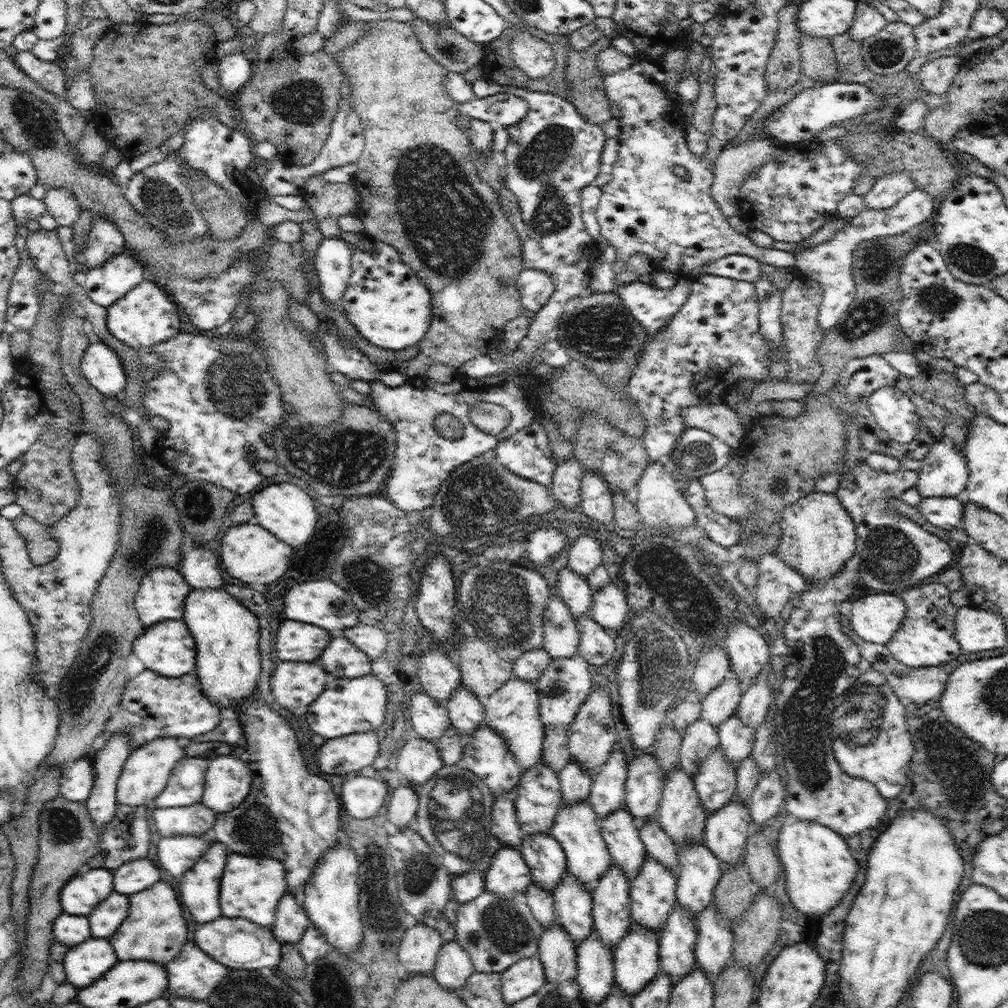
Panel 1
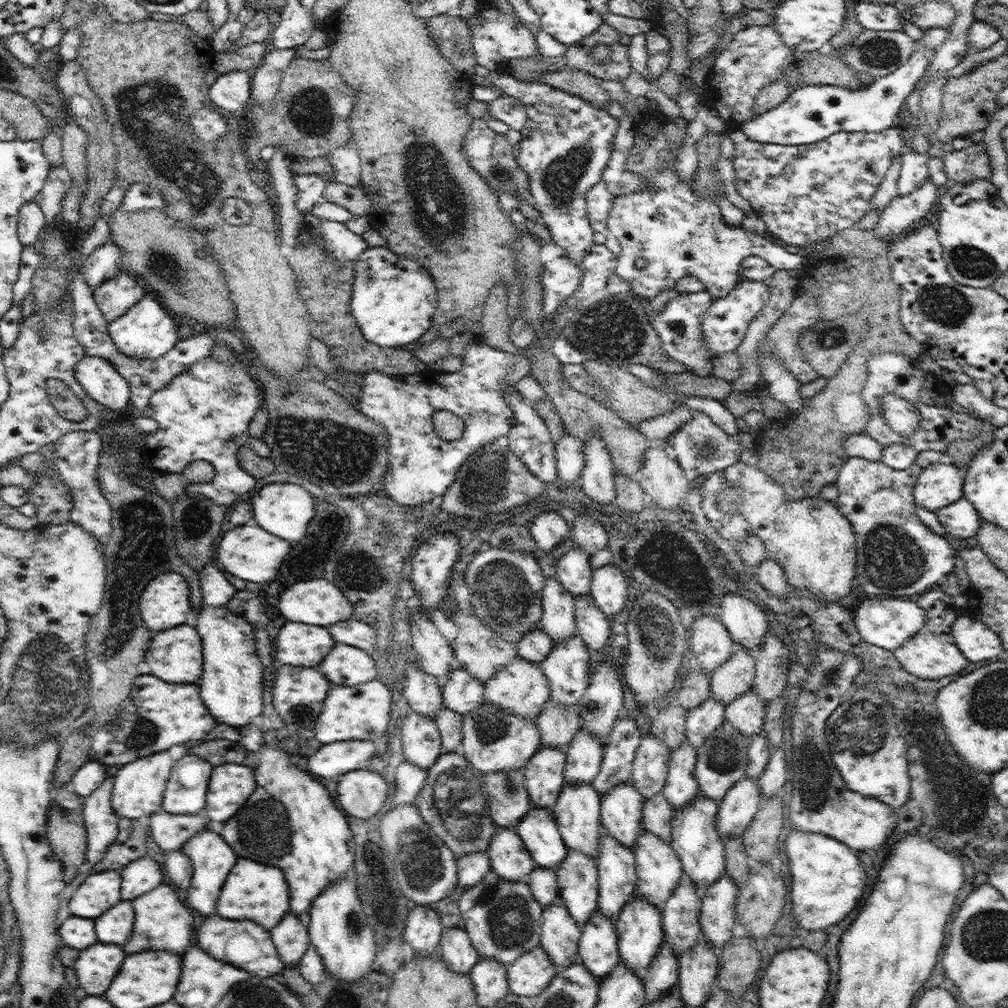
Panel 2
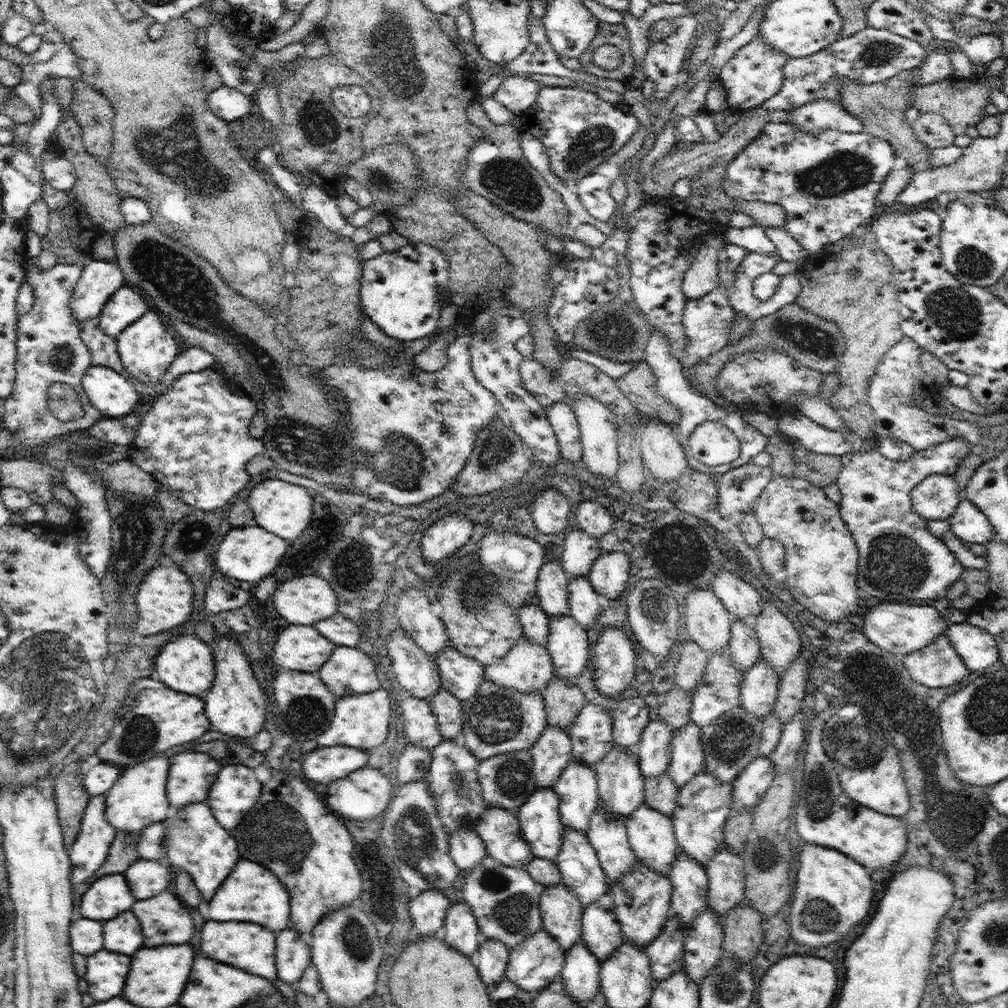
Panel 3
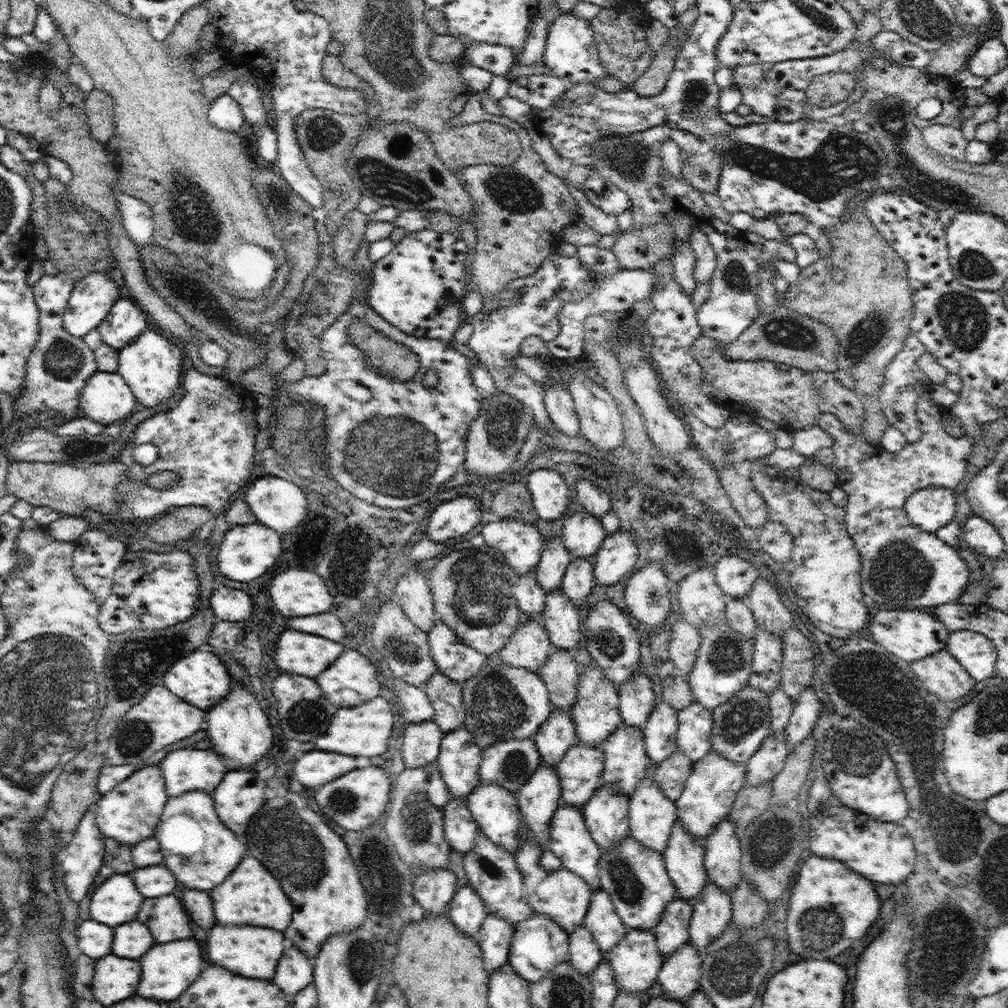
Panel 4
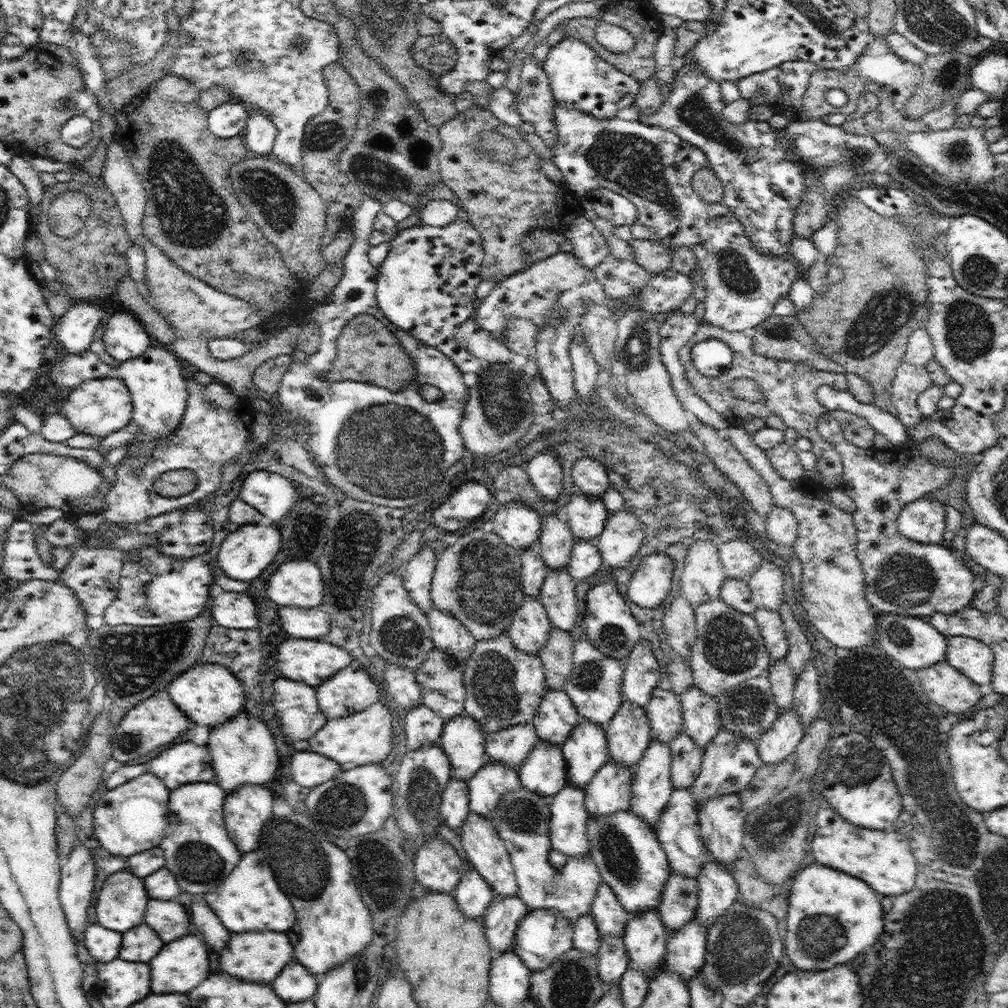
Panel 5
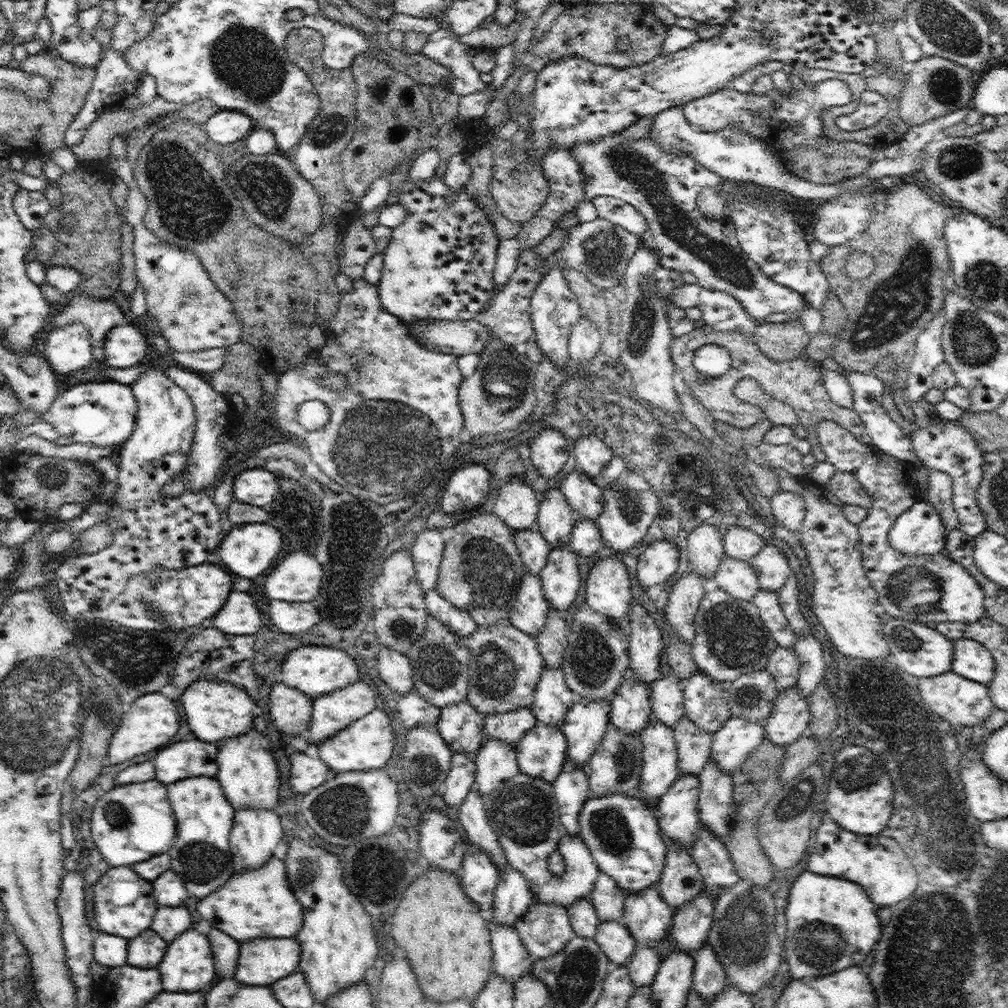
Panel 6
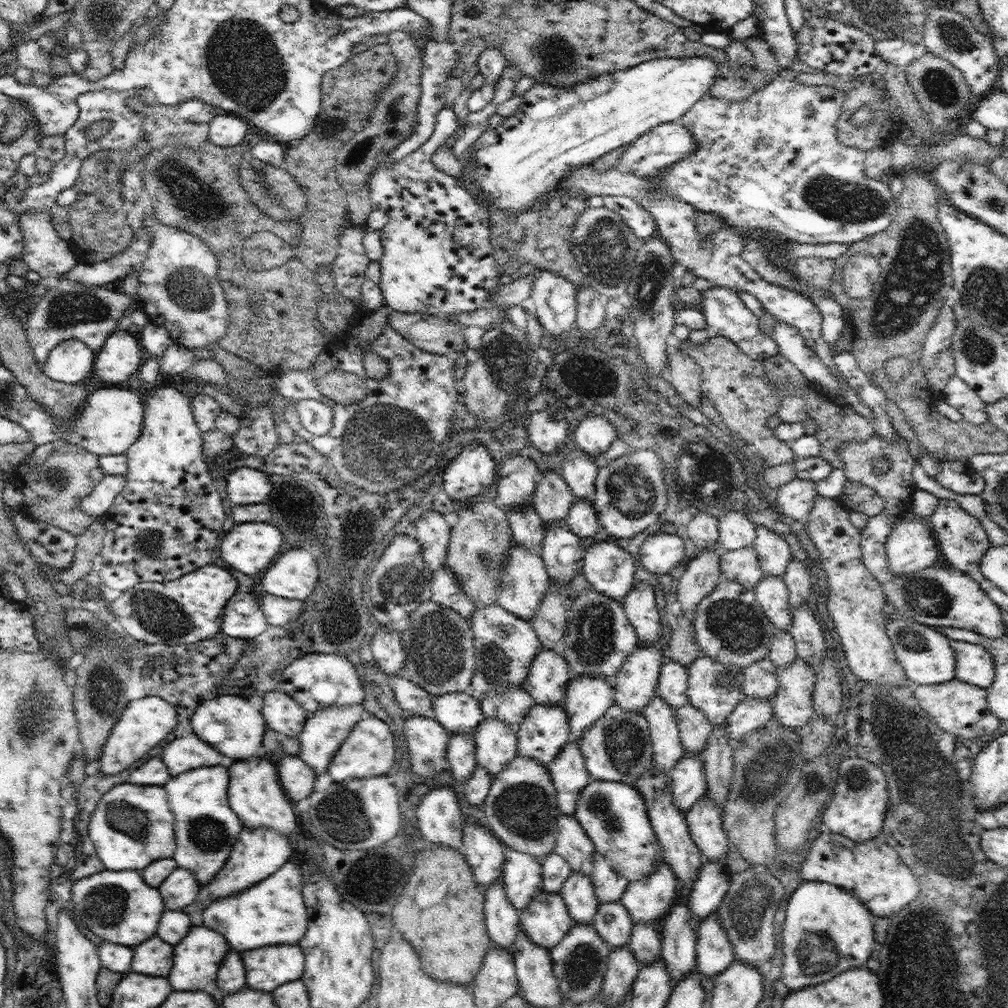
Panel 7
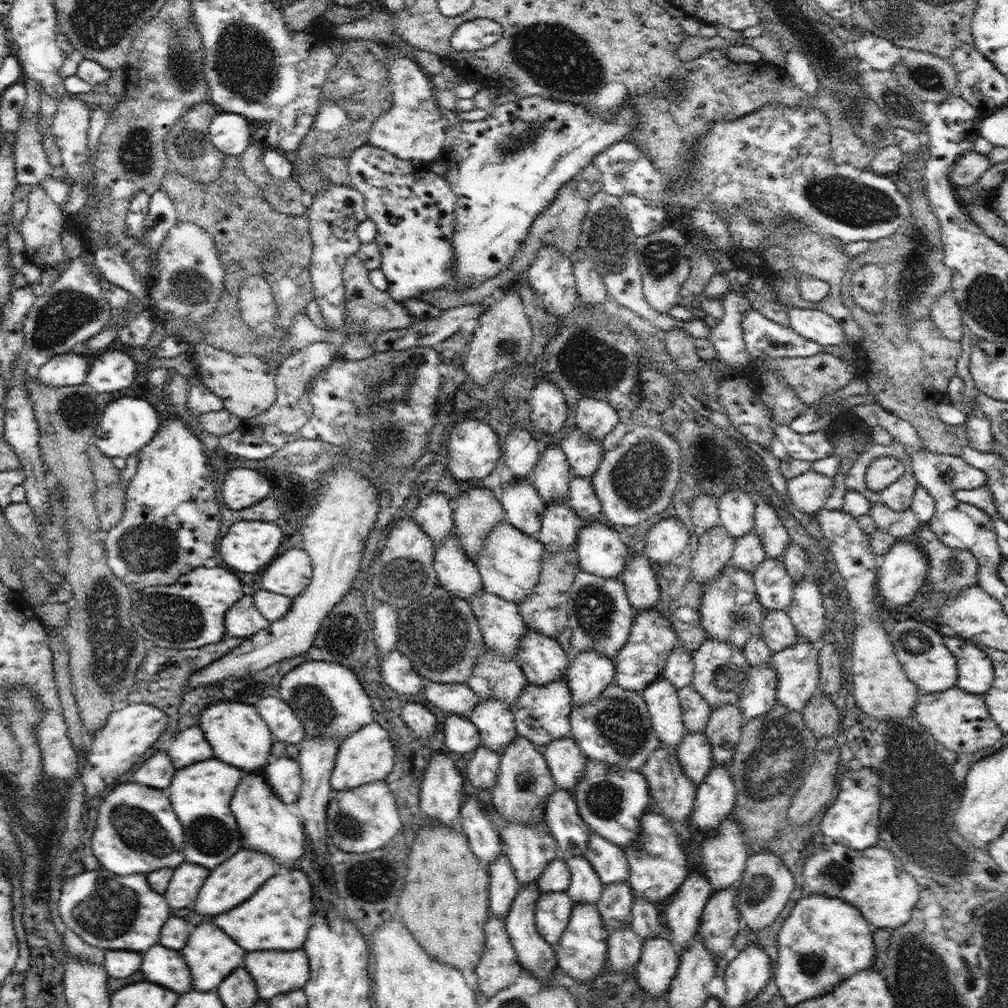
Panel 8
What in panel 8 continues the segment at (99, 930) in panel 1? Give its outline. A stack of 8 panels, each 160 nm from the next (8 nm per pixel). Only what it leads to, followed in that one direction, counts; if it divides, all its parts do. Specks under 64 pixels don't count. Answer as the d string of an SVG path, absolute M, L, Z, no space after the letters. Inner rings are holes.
M156 944L150 950L140 953L142 956L140 971L143 972L145 980L160 986L168 986L178 994L192 992L192 976L180 952Z

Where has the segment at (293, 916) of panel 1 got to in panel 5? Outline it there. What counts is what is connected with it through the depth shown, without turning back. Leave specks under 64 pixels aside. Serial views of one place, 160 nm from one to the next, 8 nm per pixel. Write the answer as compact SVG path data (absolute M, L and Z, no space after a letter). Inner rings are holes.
M292 960L278 978L272 981L272 987L284 1002L296 1003L312 999L316 995L318 984L304 966Z

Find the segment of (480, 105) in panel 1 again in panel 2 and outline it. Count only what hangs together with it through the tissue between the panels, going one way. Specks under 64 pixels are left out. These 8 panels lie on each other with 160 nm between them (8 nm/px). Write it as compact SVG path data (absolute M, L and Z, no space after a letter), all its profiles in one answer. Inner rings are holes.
M503 94L496 100L487 102L487 113L485 116L502 120L512 131L518 132L528 121L526 108L517 98Z

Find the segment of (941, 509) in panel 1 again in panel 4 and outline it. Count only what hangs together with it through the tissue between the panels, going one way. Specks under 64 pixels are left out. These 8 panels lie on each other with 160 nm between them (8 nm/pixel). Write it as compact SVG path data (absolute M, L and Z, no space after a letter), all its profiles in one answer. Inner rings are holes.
M972 514L964 521L961 536L973 550L993 561L1006 555L1004 539L996 527L980 516Z

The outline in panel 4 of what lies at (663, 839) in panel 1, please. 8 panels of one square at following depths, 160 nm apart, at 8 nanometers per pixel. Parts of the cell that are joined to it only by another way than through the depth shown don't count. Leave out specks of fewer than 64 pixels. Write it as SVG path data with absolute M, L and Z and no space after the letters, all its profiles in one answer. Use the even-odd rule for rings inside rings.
M677 749L654 769L653 777L661 791L676 802L692 774L692 769L691 758L684 751Z

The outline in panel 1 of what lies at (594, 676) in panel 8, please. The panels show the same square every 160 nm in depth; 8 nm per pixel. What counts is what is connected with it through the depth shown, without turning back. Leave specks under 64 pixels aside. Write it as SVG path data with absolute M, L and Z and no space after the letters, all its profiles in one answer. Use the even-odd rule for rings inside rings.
M586 799L573 805L563 804L549 833L554 835L554 838L564 849L567 858L567 872L582 881L585 887L592 892L596 888L597 881L604 876L604 873L613 863L606 841L601 833L600 819L592 803Z

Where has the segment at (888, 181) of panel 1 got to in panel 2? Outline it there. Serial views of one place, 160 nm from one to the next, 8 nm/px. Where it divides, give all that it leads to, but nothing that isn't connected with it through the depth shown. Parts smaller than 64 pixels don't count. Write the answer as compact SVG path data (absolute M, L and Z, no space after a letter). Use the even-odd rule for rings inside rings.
M904 153L901 169L899 170L898 193L907 195L916 190L928 177L928 160L925 153Z

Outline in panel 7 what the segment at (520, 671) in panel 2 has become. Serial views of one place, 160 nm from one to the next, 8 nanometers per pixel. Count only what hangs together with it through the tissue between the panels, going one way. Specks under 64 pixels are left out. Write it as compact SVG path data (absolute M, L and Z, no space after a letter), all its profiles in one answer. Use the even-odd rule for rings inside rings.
M514 540L510 543L501 583L497 590L500 593L498 594L497 604L502 606L504 610L513 612L517 617L530 621L540 608L542 600L546 596L546 590L550 588L551 579L540 551L530 550L525 546L516 544Z

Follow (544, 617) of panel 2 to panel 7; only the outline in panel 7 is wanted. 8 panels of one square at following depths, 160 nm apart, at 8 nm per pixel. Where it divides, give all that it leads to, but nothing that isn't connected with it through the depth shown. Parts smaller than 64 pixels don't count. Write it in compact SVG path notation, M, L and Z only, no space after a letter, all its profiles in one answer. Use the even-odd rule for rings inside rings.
M548 470L538 481L530 502L533 510L542 518L545 528L548 528L550 524L568 518L575 498L570 487L564 482L563 474L560 471Z

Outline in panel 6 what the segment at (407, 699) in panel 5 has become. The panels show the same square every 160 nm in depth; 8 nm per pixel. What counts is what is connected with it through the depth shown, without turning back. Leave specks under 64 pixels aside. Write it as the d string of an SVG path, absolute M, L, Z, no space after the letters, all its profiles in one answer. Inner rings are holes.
M383 647L375 659L376 669L388 688L396 692L396 697L414 689L412 665L407 655Z

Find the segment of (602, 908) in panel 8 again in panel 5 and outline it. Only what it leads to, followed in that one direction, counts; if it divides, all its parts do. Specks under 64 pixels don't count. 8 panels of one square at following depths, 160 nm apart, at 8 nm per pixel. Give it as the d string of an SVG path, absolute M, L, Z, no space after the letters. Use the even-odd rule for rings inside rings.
M601 938L597 958L598 974L603 984L619 983L629 962L622 938Z

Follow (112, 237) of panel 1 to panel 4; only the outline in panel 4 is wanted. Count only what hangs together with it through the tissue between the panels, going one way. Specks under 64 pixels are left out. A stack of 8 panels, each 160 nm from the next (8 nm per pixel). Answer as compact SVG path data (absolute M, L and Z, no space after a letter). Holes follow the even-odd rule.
M91 272L76 280L63 312L64 328L83 339L88 331L97 328L123 294L124 289L105 272Z

